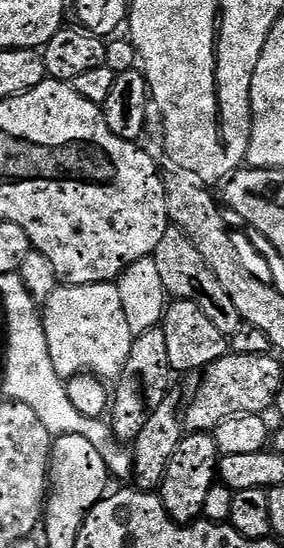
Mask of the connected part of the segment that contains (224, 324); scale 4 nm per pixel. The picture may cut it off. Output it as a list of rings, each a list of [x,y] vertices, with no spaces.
[[[169,225],[166,233],[162,233],[162,241],[158,241],[158,249],[150,258],[158,265],[165,296],[198,305],[198,309],[202,309],[202,313],[206,313],[206,317],[210,317],[212,324],[223,335],[231,337],[234,333],[238,333],[238,329],[245,323],[244,319],[238,313],[238,308],[234,306],[230,293],[226,293],[226,289],[222,289],[218,277],[214,277],[210,265],[206,265],[206,257],[202,257],[202,253],[198,253],[194,241],[190,241],[190,237],[186,237],[186,233],[181,227]]]

